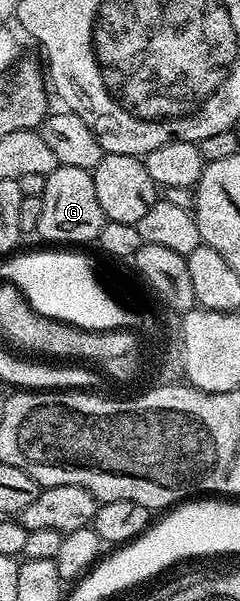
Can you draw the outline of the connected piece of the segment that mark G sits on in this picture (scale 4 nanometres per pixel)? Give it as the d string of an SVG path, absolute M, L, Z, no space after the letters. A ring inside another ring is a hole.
M57 165L46 176L46 188L40 195L42 214L35 233L48 242L92 242L100 236L106 221L102 204L98 204L98 192L94 192L94 180L89 171L73 166Z

